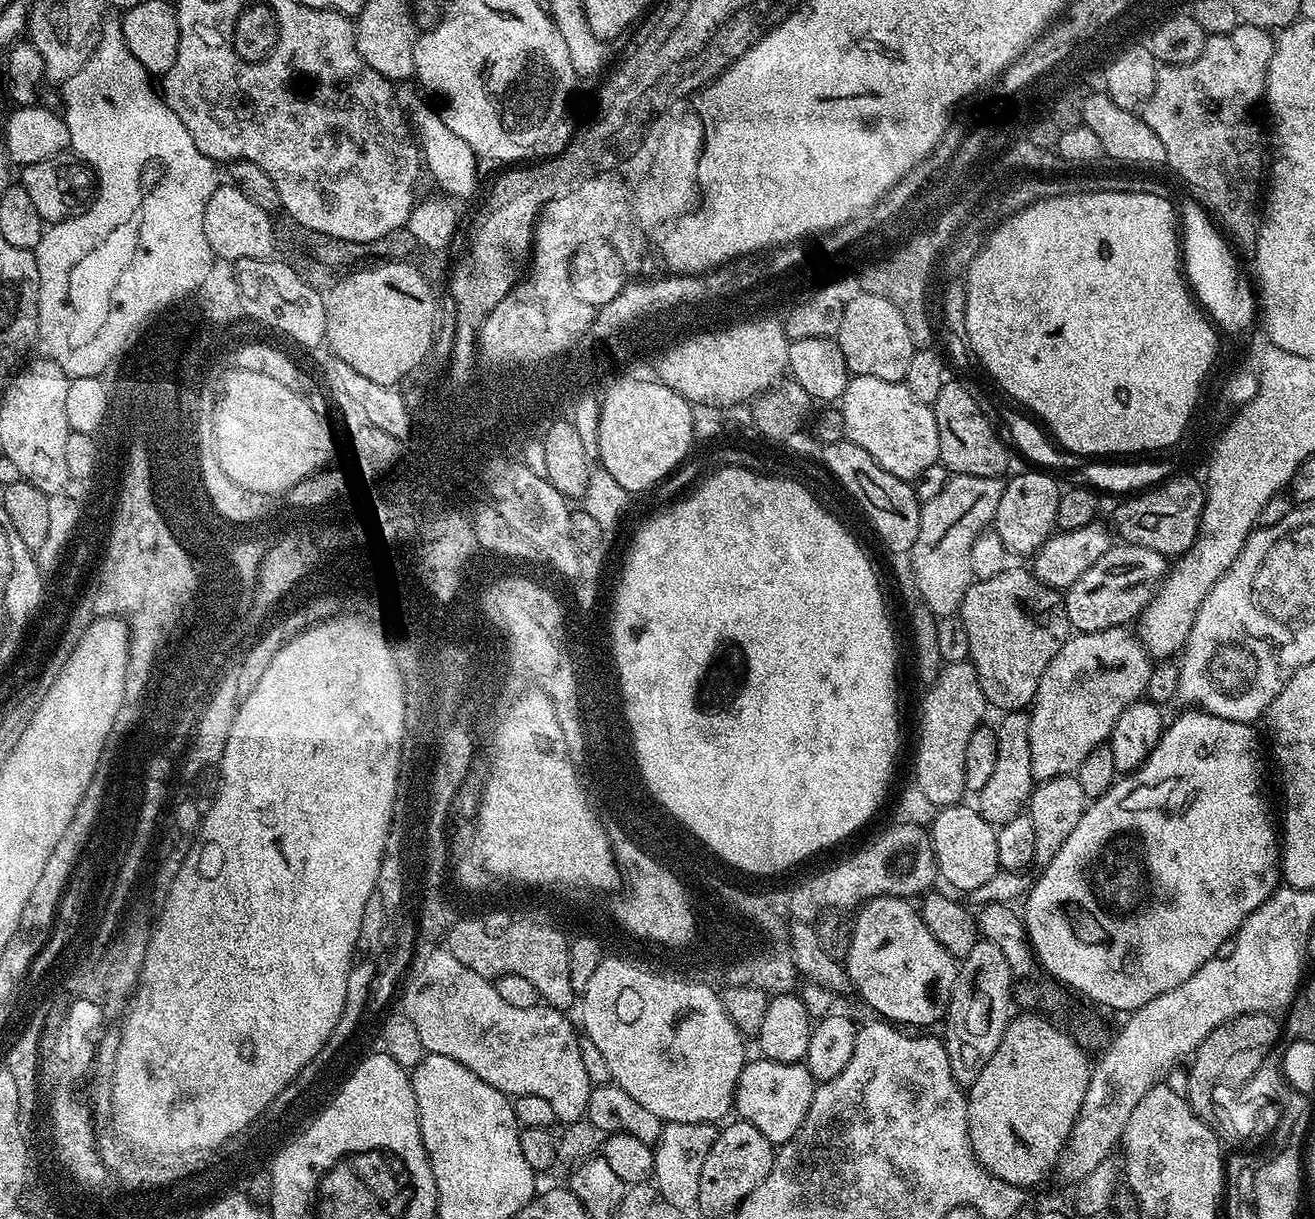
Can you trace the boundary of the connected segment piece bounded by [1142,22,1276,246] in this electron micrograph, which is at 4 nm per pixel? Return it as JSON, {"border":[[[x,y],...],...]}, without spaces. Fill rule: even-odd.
{"border":[[[1240,22],[1237,23],[1236,29],[1232,32],[1227,32],[1221,36],[1209,35],[1204,41],[1202,54],[1198,54],[1198,58],[1194,58],[1194,62],[1166,64],[1157,71],[1154,94],[1150,94],[1148,103],[1145,104],[1142,109],[1142,118],[1146,122],[1146,126],[1150,126],[1150,130],[1154,130],[1154,134],[1158,134],[1158,139],[1161,140],[1162,146],[1166,146],[1167,167],[1172,167],[1173,170],[1196,191],[1197,197],[1195,196],[1195,199],[1215,217],[1219,227],[1223,229],[1237,245],[1239,245],[1238,243],[1248,244],[1248,246],[1255,245],[1256,234],[1262,223],[1262,180],[1260,184],[1260,175],[1262,175],[1263,172],[1265,175],[1266,172],[1266,144],[1264,152],[1264,144],[1260,141],[1260,128],[1256,124],[1248,124],[1248,115],[1255,110],[1256,103],[1258,103],[1259,100],[1261,103],[1262,97],[1264,96],[1264,87],[1268,81],[1268,67],[1270,66],[1270,60],[1275,49],[1276,41],[1273,33],[1267,28],[1259,28],[1253,24]]]}

